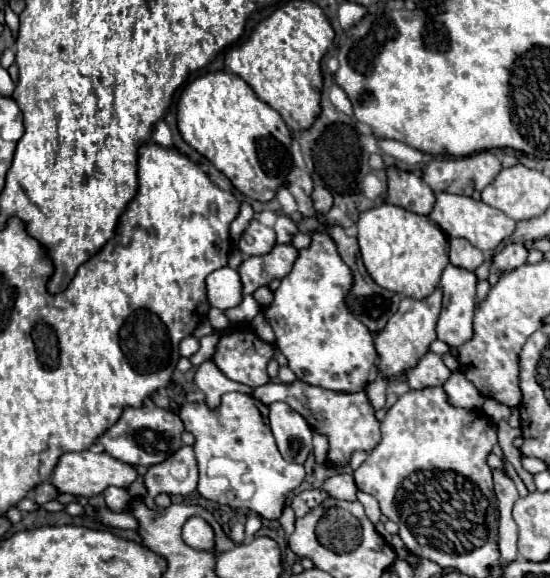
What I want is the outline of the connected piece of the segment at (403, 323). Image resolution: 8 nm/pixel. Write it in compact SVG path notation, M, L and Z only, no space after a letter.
M435 288L435 292L423 300L405 296L399 304L397 314L387 322L387 326L381 332L377 332L377 336L375 336L375 348L379 354L377 366L387 378L401 380L405 370L413 368L419 362L419 358L429 350L429 344L437 338L435 326L437 326L437 318L441 312L441 302L443 302L441 288Z

